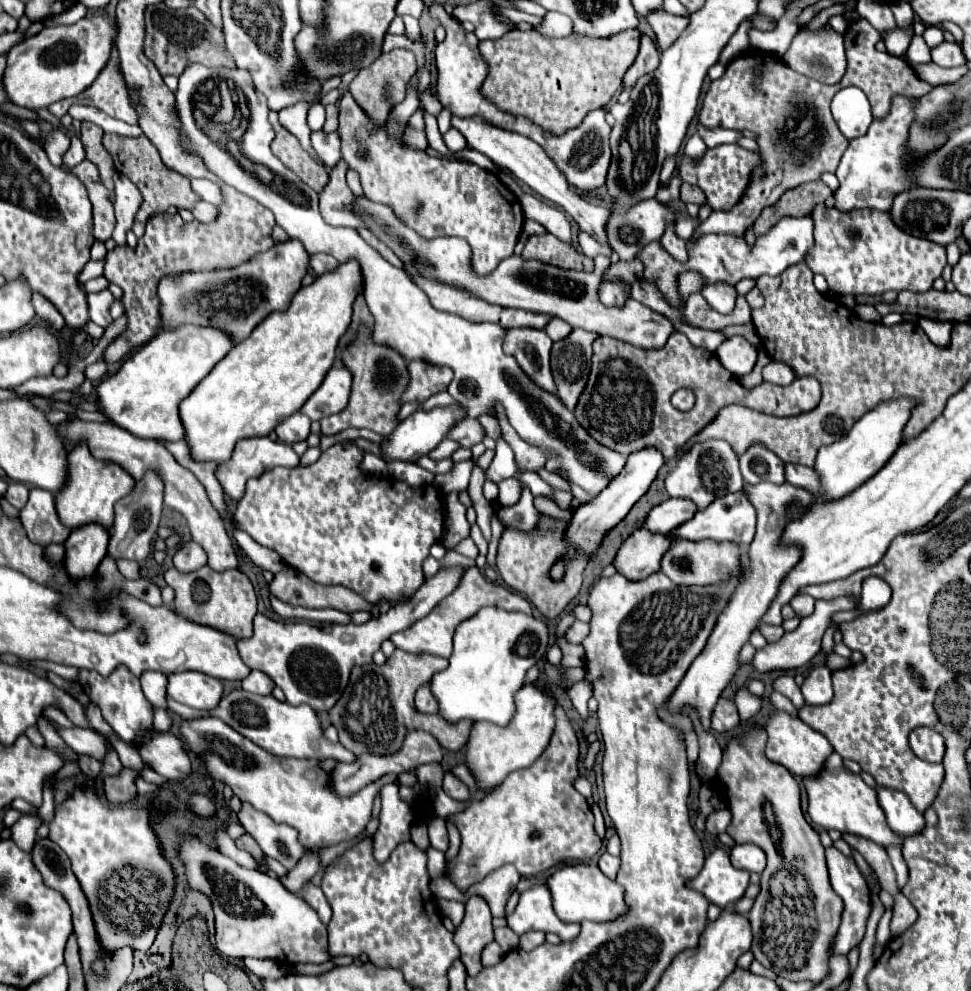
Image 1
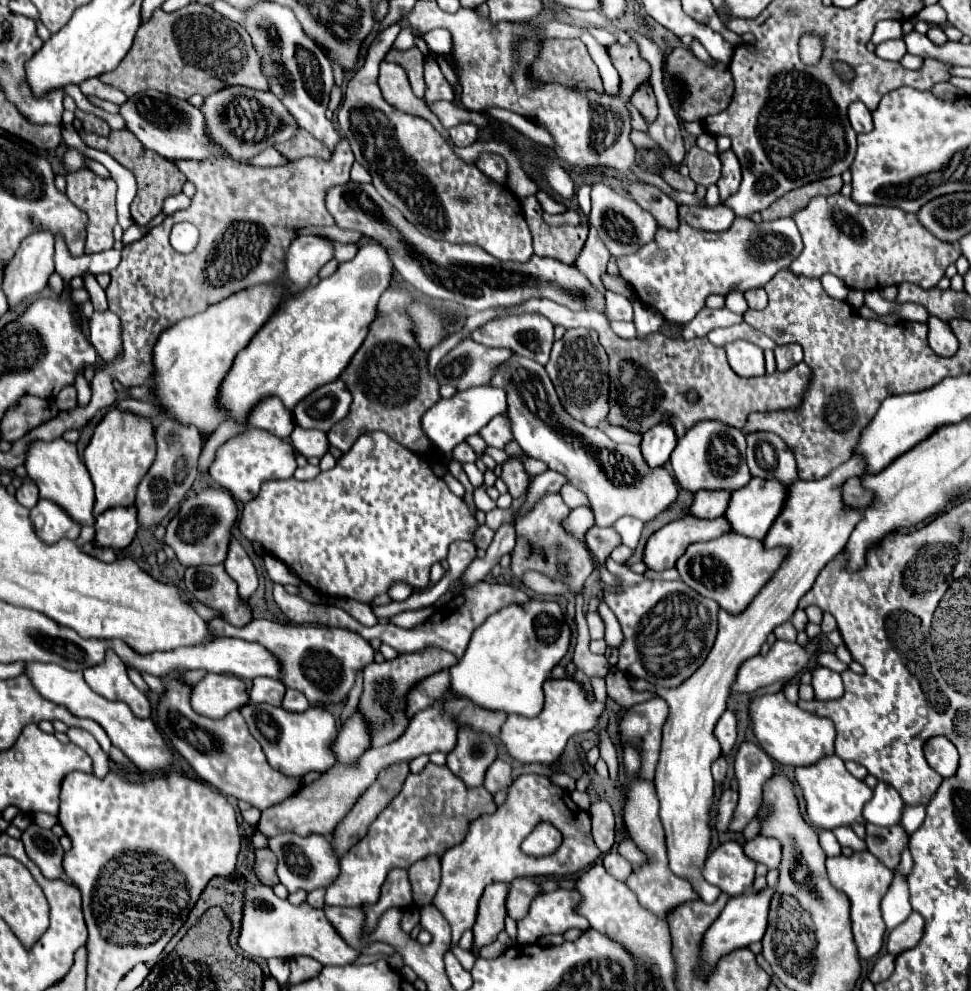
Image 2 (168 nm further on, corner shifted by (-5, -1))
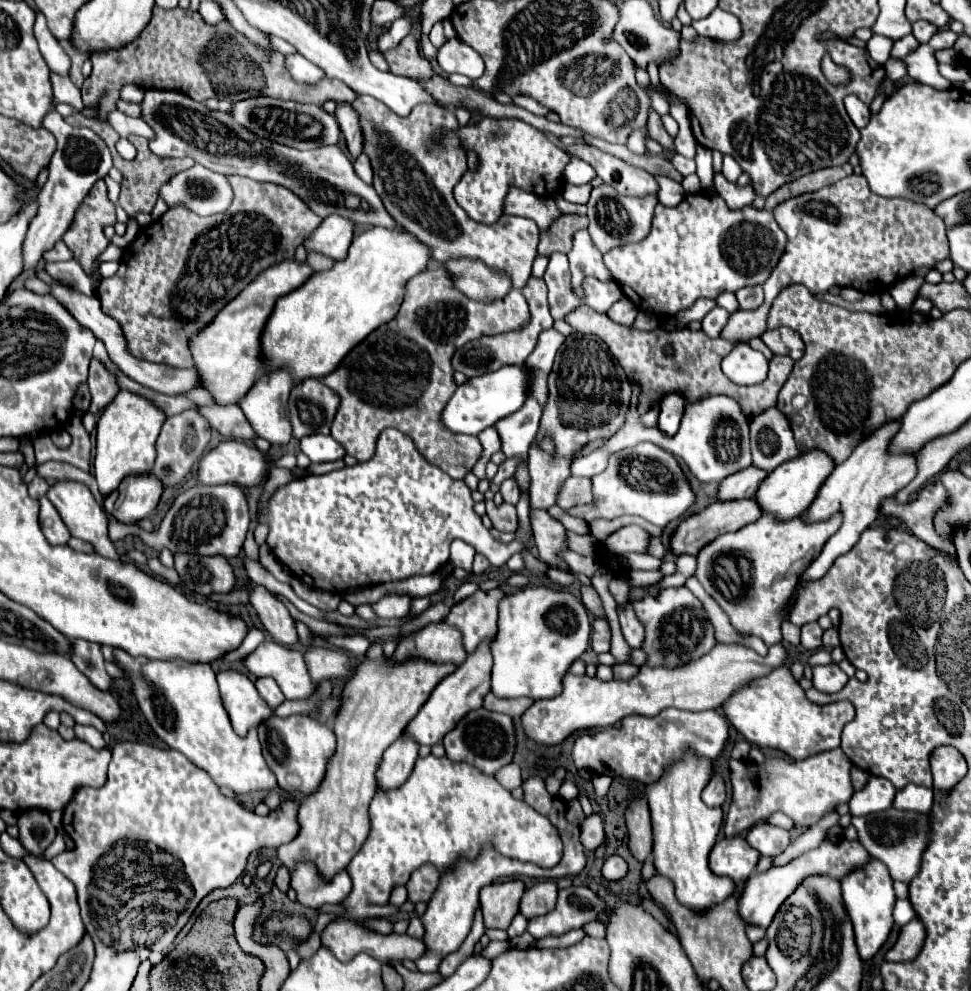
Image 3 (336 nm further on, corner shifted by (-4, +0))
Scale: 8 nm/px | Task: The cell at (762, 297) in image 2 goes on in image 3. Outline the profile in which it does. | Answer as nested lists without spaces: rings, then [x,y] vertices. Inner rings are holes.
[[[746,286],[736,292],[736,298],[740,302],[740,308],[754,310],[764,302],[764,292],[762,292],[762,286]]]

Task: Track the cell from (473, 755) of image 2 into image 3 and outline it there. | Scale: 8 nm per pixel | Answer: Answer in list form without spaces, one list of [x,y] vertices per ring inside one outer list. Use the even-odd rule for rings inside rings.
[[[478,708],[468,712],[456,724],[456,728],[444,736],[442,742],[446,748],[446,756],[452,762],[470,762],[472,766],[478,766],[484,774],[496,774],[502,766],[510,764],[514,758],[514,752],[516,752],[514,720],[508,714]]]

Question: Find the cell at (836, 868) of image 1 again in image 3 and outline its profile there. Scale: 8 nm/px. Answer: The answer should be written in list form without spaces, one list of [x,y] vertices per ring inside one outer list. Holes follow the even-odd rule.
[[[880,860],[870,862],[870,866],[864,866],[862,870],[854,870],[854,874],[848,874],[842,878],[842,894],[844,894],[844,904],[850,914],[850,920],[854,924],[856,932],[856,946],[860,958],[872,960],[874,954],[884,946],[888,940],[892,928],[894,928],[894,904],[896,904],[896,894],[894,894],[894,880],[890,878],[886,866]]]

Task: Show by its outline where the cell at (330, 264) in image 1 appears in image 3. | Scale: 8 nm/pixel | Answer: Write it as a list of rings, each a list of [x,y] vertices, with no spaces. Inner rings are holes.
[[[310,252],[308,254],[308,264],[314,268],[314,272],[320,272],[324,268],[328,270],[334,264],[334,260],[330,260],[330,256],[324,256],[320,252]]]

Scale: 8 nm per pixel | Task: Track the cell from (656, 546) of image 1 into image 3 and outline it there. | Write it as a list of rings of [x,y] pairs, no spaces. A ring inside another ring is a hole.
[[[744,498],[744,500],[716,502],[716,504],[708,506],[708,508],[704,508],[702,512],[692,514],[690,518],[686,518],[686,520],[678,526],[676,534],[672,536],[672,552],[674,552],[674,554],[690,554],[690,556],[696,556],[706,544],[710,544],[710,542],[716,540],[718,536],[722,536],[722,534],[726,534],[726,532],[736,532],[736,530],[744,528],[746,524],[756,522],[760,516],[762,516],[762,510],[760,510],[758,502],[752,500],[752,498],[750,498],[750,500]]]

